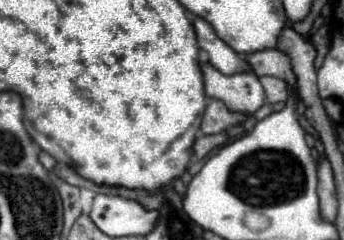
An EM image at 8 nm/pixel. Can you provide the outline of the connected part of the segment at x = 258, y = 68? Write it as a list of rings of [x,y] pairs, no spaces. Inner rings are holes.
[[[269,48],[269,50],[245,54],[243,58],[257,76],[277,76],[277,78],[283,78],[285,82],[289,82],[291,86],[295,86],[295,74],[283,52]]]

